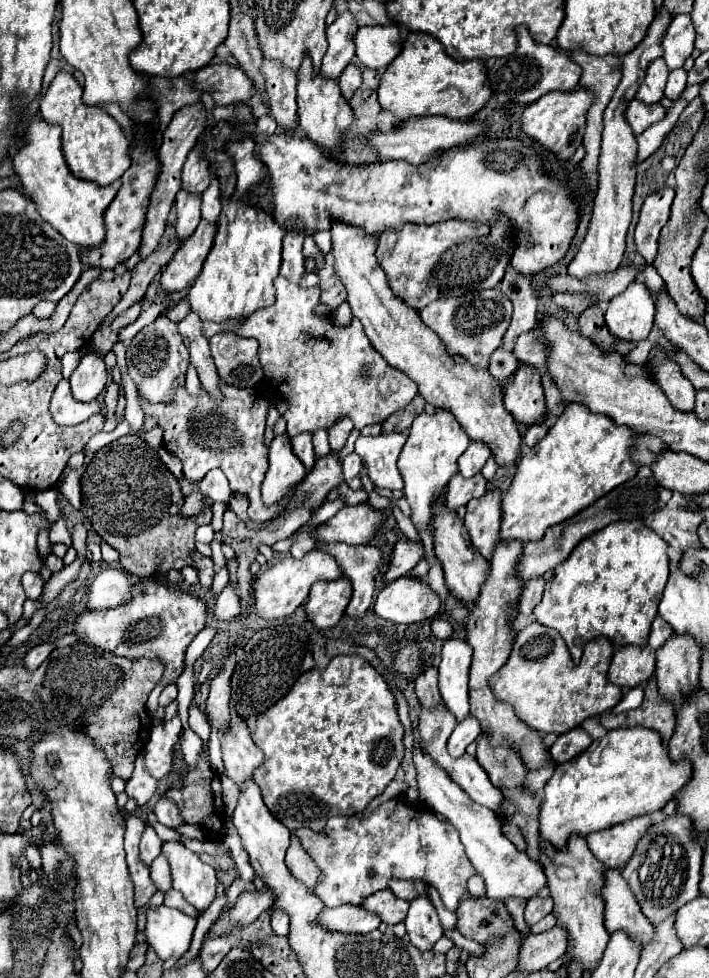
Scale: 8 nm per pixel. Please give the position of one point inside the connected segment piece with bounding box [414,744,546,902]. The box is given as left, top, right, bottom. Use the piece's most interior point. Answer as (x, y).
(507, 873)

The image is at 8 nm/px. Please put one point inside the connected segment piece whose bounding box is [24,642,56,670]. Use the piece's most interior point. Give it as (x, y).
(38, 654)

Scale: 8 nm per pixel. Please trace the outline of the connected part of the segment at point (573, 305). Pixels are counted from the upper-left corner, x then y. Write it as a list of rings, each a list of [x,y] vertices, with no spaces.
[[[554,294],[554,302],[558,306],[562,306],[570,316],[578,318],[590,304],[592,300],[586,296],[586,294],[580,294],[580,296],[570,296],[570,294]]]

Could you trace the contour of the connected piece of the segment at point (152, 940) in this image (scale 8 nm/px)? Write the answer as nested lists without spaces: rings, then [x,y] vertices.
[[[166,906],[148,908],[148,946],[154,948],[160,960],[182,958],[190,948],[194,928],[196,918],[186,916],[180,910]]]

